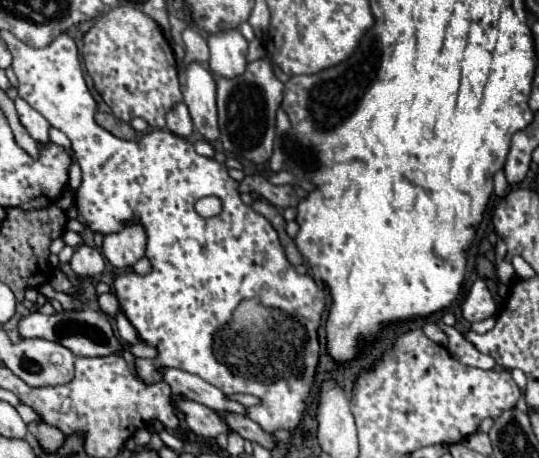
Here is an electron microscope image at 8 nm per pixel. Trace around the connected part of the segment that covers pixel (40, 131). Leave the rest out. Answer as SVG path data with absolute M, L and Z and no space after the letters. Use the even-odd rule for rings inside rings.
M22 99L22 107L17 109L22 125L27 129L29 135L35 139L37 143L47 143L49 141L49 123L47 119L33 109L26 101Z

